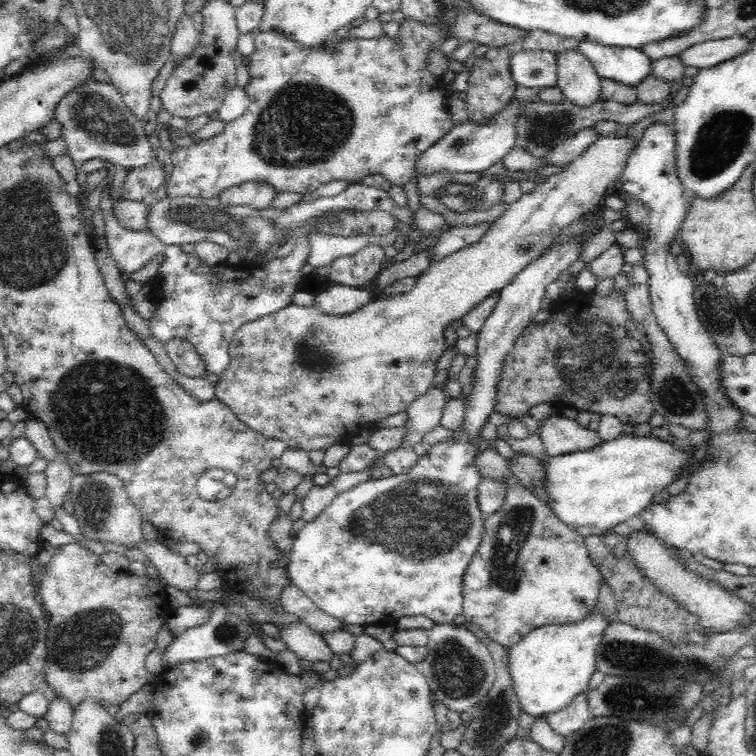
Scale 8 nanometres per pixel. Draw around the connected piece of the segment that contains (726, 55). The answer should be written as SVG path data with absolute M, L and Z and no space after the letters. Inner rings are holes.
M734 35L722 40L708 40L686 48L678 57L684 66L698 69L712 68L726 60L733 60L750 48L750 35Z

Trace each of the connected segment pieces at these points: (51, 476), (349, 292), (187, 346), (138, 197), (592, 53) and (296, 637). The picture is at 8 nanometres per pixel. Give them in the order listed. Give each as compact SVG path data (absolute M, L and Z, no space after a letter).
M56 456L56 458L47 462L45 477L47 487L45 497L50 501L54 512L65 502L73 479L74 472L70 468L66 458Z
M337 283L315 296L315 304L325 313L334 316L352 314L372 300L375 297L368 287L358 289Z
M180 338L168 340L165 351L180 374L190 378L204 377L206 374L204 362L189 341Z
M161 161L145 165L140 169L132 169L121 193L122 199L133 202L145 201L148 196L154 196L156 190L165 182L165 168Z
M582 40L577 52L590 59L600 78L620 84L635 87L651 72L653 60L635 48L608 47L591 40Z
M304 622L290 624L288 628L280 630L282 642L287 649L296 653L299 659L304 659L310 663L330 662L333 660L334 653L321 638L320 635L312 633Z

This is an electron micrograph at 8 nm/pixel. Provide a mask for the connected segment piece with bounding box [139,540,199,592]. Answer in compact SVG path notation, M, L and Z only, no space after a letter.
M162 540L152 541L149 545L140 545L139 549L147 560L154 563L166 584L184 592L195 590L199 577L197 568L188 565L186 558L180 553L170 550Z

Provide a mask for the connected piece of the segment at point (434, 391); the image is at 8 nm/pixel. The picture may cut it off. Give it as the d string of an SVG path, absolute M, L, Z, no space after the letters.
M443 384L437 387L430 387L430 390L419 396L414 402L410 403L406 413L406 438L400 447L412 448L414 444L421 442L424 435L435 427L441 425L444 404L450 398L444 393Z

